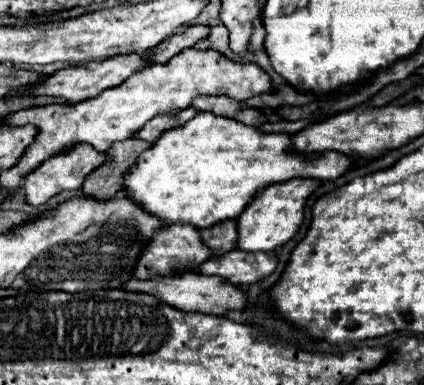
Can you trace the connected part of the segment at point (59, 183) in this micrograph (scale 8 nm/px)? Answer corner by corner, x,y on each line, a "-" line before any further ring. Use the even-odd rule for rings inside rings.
76,144
76,148
56,154
50,160
46,160
44,164
40,164
40,168
36,168
34,172
30,172
24,178
24,194
26,194
26,202
30,206
42,206
46,204
52,196
64,192
64,190
76,190
82,186
84,178
88,176
88,172
92,172
94,168
98,168
104,162
104,154
96,152
90,144

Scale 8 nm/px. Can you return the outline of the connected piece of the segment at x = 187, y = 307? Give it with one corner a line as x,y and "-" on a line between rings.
186,272
178,276
152,276
152,280
128,280
124,284
126,292
144,292
144,294
156,294
160,300
164,300
168,306
176,306
184,312
202,312
202,314
224,314
228,310
242,310
246,306
246,296
240,292
234,284
220,276
204,276
196,272

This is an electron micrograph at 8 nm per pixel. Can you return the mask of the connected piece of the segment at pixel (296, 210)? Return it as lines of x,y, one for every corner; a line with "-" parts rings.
296,178
284,184
272,184
256,192
248,208
238,216
236,230
238,230
238,248
244,252
272,252
286,244
300,228
304,218
304,204
308,196
318,188
318,180
312,178

